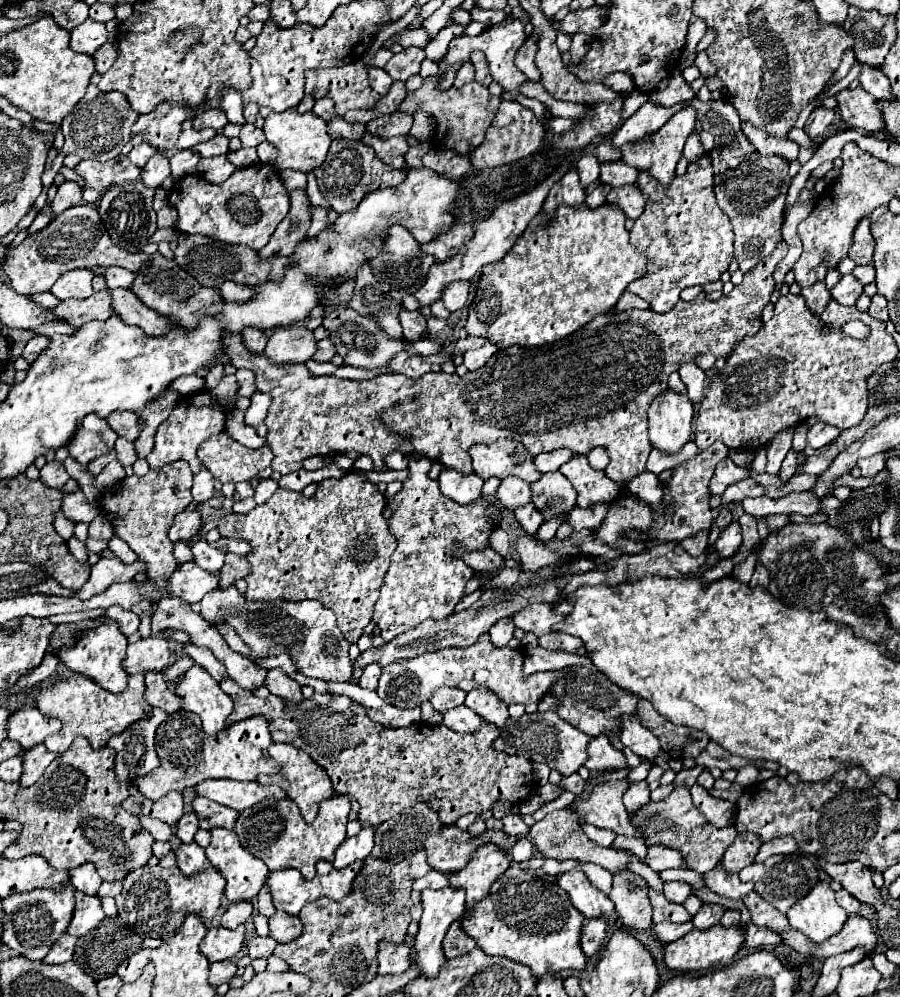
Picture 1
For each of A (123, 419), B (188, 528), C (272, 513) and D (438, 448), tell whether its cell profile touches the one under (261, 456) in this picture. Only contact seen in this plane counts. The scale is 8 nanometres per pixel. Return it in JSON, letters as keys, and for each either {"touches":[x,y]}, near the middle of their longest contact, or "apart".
{"A":"apart","B":"apart","C":"apart","D":{"touches":[272,454]}}

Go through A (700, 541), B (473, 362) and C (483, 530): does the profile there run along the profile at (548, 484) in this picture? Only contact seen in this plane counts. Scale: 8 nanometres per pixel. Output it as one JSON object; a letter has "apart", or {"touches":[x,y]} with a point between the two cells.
{"A":"apart","B":"apart","C":"apart"}

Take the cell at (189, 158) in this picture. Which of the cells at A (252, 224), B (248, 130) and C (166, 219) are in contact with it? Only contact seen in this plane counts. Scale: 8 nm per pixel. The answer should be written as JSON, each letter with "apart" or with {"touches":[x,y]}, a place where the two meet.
{"A":{"touches":[184,176]},"B":"apart","C":"apart"}

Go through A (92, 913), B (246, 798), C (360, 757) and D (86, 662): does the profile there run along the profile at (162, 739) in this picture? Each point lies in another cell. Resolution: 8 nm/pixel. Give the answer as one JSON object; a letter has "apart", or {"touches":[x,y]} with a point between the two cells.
{"A":"apart","B":{"touches":[224,778]},"C":{"touches":[252,716]},"D":"apart"}

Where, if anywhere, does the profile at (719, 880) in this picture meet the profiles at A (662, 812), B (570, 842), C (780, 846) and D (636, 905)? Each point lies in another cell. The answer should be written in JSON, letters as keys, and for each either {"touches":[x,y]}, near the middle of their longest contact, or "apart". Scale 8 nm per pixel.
{"A":{"touches":[711,869]},"B":"apart","C":"apart","D":"apart"}

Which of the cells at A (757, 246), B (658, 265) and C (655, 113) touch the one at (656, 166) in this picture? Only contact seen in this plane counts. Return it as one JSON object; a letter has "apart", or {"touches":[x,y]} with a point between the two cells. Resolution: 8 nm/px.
{"A":{"touches":[695,115]},"B":{"touches":[655,179]},"C":{"touches":[656,130]}}

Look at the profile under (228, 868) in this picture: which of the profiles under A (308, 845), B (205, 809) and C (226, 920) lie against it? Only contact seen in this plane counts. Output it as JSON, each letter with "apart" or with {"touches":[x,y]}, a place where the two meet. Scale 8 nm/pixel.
{"A":{"touches":[249,851]},"B":{"touches":[222,827]},"C":{"touches":[241,900]}}

